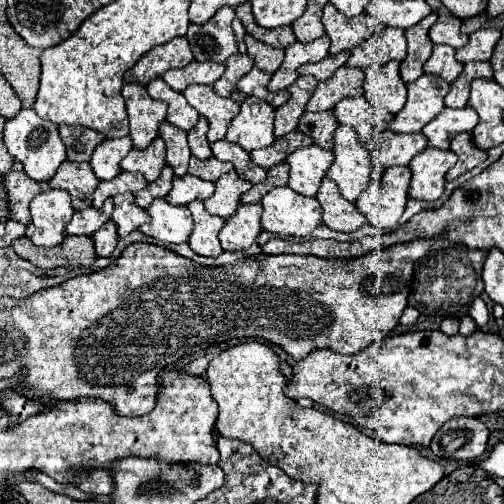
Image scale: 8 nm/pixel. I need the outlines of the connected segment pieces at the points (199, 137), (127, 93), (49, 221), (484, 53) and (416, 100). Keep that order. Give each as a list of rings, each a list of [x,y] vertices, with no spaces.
[[[201,117],[197,121],[197,125],[187,133],[187,139],[189,139],[189,147],[191,147],[191,153],[197,157],[197,159],[209,159],[211,157],[211,147],[209,147],[209,141],[207,141],[207,129],[209,129],[209,123],[205,117]]]
[[[137,83],[123,85],[121,95],[129,111],[129,137],[137,149],[145,149],[157,137],[159,123],[165,121],[167,103],[151,99],[147,95],[147,89]]]
[[[49,189],[31,201],[31,215],[35,233],[31,241],[39,247],[55,247],[65,237],[65,225],[71,221],[75,209],[63,189]]]
[[[479,29],[469,35],[469,43],[461,49],[457,49],[457,59],[461,63],[467,61],[489,61],[493,55],[493,49],[501,37],[499,29]]]
[[[421,75],[417,81],[407,85],[407,103],[389,123],[391,131],[397,133],[417,133],[433,117],[445,109],[445,95],[449,85],[437,75]]]

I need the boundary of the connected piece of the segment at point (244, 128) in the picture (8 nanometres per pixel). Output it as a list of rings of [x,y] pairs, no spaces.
[[[247,97],[241,103],[239,115],[229,123],[225,139],[241,145],[247,153],[263,149],[275,141],[273,135],[275,109],[257,97]]]

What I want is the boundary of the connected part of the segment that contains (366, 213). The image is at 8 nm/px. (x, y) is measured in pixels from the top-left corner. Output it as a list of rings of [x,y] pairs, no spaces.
[[[389,167],[379,179],[371,181],[369,187],[355,201],[357,211],[377,229],[391,231],[407,203],[407,187],[409,187],[411,171],[409,167]]]

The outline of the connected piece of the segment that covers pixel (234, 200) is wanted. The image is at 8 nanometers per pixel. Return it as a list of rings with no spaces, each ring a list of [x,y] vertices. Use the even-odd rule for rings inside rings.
[[[229,171],[219,177],[215,183],[215,193],[205,201],[205,207],[211,215],[219,215],[223,219],[229,219],[237,207],[239,207],[239,197],[251,187],[245,179],[241,179],[235,171]]]

